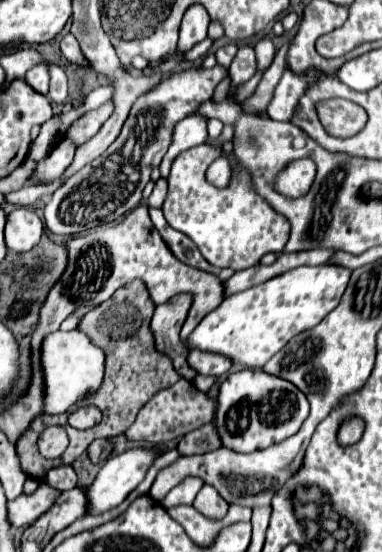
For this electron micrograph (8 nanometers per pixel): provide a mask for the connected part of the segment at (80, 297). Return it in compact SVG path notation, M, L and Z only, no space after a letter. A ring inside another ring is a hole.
M140 204L122 216L119 221L104 223L96 230L90 230L86 236L66 240L64 248L68 254L66 270L62 272L60 282L56 282L58 290L50 288L40 308L40 320L32 332L32 342L42 342L46 334L58 330L60 322L68 318L76 308L86 308L86 306L92 308L92 306L102 304L120 286L132 282L134 278L144 280L144 284L150 290L150 298L156 306L166 303L176 294L182 294L182 292L190 294L192 306L188 312L188 328L196 328L200 320L210 310L214 310L224 298L222 282L214 274L182 264L168 250L168 246L164 244L162 236L158 234L158 230L154 228L148 216L146 204Z

